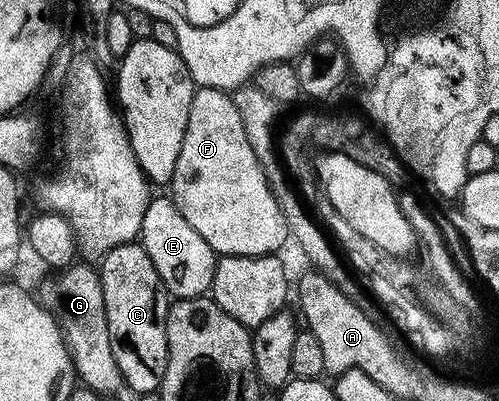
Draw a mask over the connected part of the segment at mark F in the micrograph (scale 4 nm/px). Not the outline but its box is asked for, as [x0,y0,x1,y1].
[170,87,289,256]

